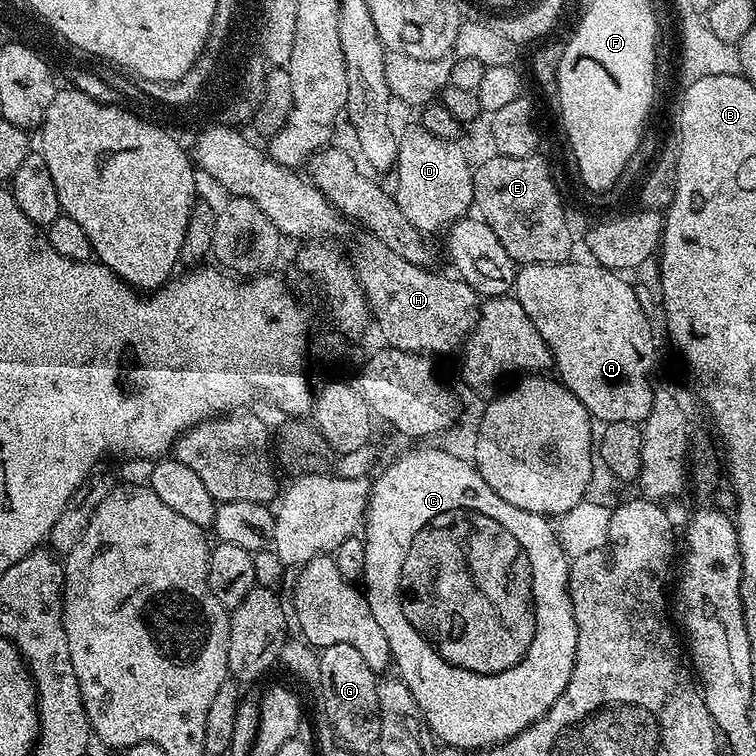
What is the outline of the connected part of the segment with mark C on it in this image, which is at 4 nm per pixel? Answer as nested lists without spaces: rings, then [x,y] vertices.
[[[416,448],[413,452],[408,452],[405,456],[400,456],[380,477],[370,484],[368,493],[368,511],[365,512],[362,521],[362,539],[366,546],[366,570],[364,571],[364,579],[362,581],[362,591],[368,598],[368,605],[374,614],[374,622],[378,622],[378,626],[382,626],[382,634],[386,634],[386,642],[392,651],[391,663],[396,664],[395,671],[400,679],[406,682],[406,686],[410,690],[410,694],[414,694],[414,702],[418,702],[421,712],[424,713],[424,720],[428,724],[433,737],[441,745],[450,748],[463,748],[465,750],[479,750],[482,748],[491,748],[493,744],[501,744],[503,740],[509,740],[511,736],[517,736],[522,730],[526,730],[538,718],[542,718],[546,714],[546,710],[550,710],[550,706],[554,706],[554,702],[566,690],[566,686],[570,682],[570,674],[574,670],[574,654],[576,653],[576,643],[578,642],[578,630],[574,622],[574,610],[570,602],[570,594],[568,593],[568,570],[570,567],[569,557],[565,556],[562,546],[560,545],[560,537],[557,529],[554,527],[553,521],[549,517],[542,514],[534,514],[530,510],[518,510],[518,506],[510,506],[510,502],[506,502],[506,498],[498,498],[498,494],[494,494],[494,490],[490,490],[490,486],[486,486],[486,478],[482,478],[482,474],[476,469],[475,463],[463,460],[460,456],[455,456],[452,452],[443,452],[440,448]]]

